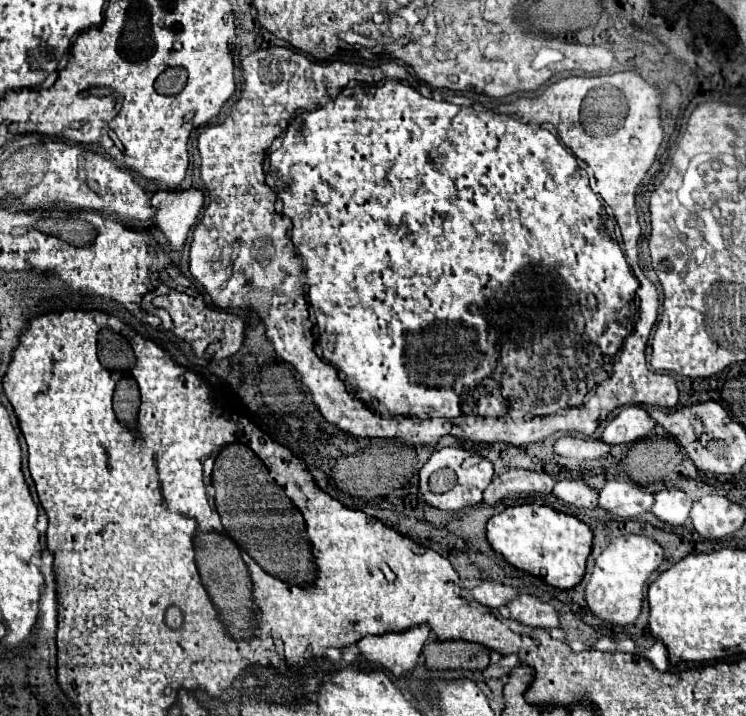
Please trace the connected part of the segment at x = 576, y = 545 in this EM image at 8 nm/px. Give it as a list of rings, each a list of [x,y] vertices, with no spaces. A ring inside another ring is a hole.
[[[542,505],[508,507],[486,525],[486,539],[494,553],[514,569],[542,577],[556,589],[572,589],[580,583],[592,547],[592,531],[580,519]]]

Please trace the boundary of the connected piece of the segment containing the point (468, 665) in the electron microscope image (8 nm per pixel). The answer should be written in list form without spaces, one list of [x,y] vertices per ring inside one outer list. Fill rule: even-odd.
[[[432,641],[424,647],[424,665],[428,671],[482,671],[490,663],[490,649],[468,641]]]

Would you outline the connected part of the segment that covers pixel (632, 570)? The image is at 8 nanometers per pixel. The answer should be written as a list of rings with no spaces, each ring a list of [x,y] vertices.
[[[624,535],[614,539],[598,557],[594,563],[594,571],[590,575],[590,581],[586,585],[586,605],[590,613],[602,621],[614,623],[614,625],[626,625],[632,623],[642,607],[644,597],[644,585],[646,579],[658,565],[664,561],[662,547],[642,535]]]

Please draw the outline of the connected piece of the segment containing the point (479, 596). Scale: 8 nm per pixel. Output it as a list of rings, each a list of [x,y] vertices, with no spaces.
[[[482,583],[478,587],[474,587],[472,591],[472,597],[482,603],[484,607],[490,607],[490,605],[504,605],[506,601],[514,599],[518,593],[516,589],[512,587],[506,587],[506,585],[500,585],[500,583]]]

